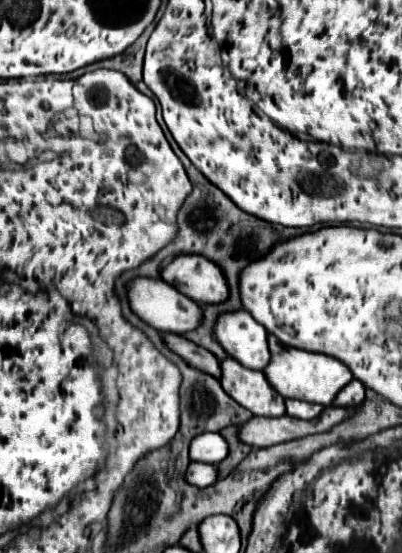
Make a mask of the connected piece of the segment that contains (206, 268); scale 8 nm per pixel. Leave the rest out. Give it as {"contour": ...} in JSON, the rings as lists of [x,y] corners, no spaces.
{"contour":[[[182,255],[182,259],[174,259],[174,263],[162,271],[162,279],[196,303],[214,305],[230,297],[222,269],[202,259],[202,255]]]}

